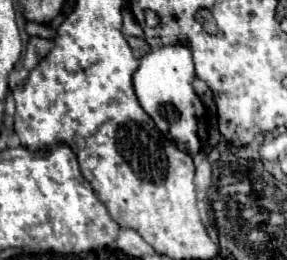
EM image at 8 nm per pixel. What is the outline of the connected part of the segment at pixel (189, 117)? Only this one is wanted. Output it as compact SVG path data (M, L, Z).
M186 42L162 46L158 50L148 52L142 56L138 70L134 72L134 90L138 96L140 106L144 112L156 122L160 132L180 150L188 152L190 156L196 156L202 148L206 132L206 120L204 120L204 104L200 96L194 90L194 58L192 48Z

